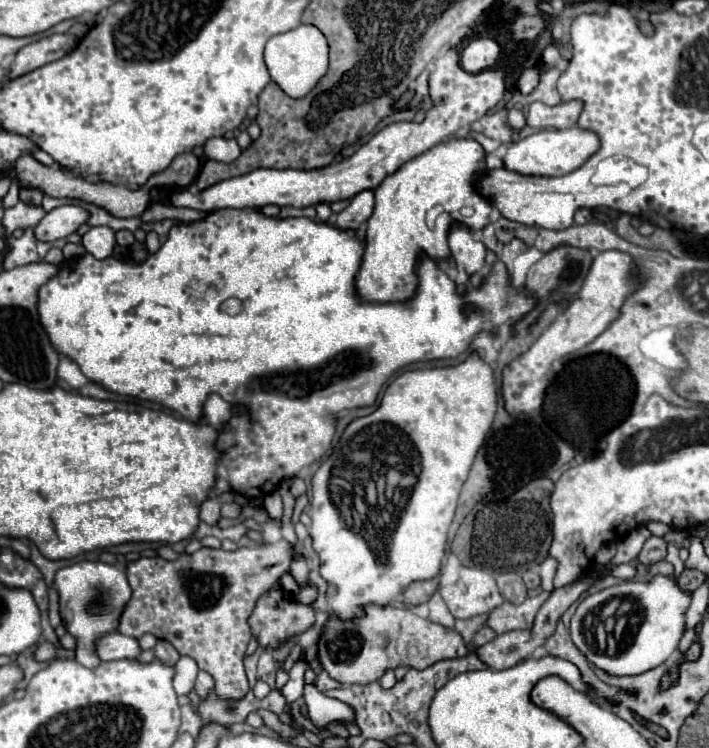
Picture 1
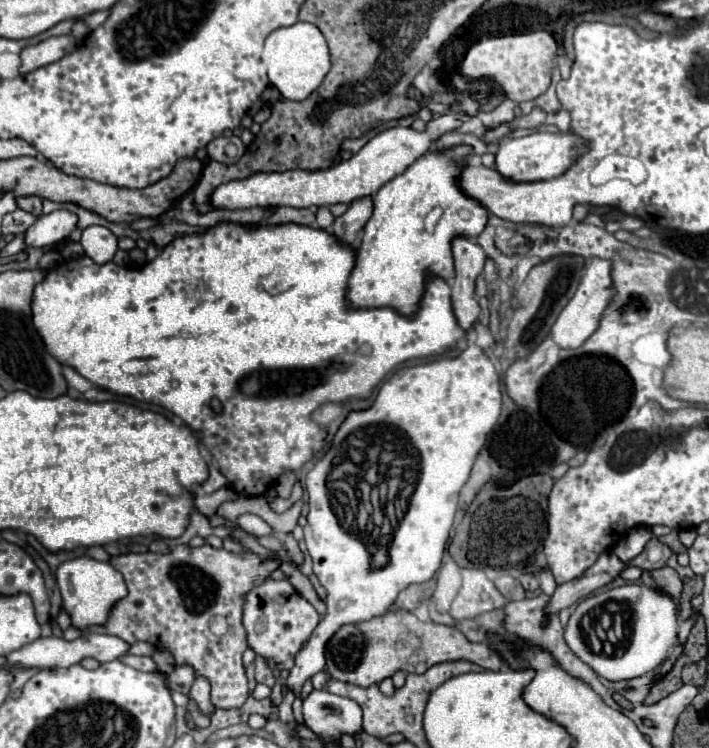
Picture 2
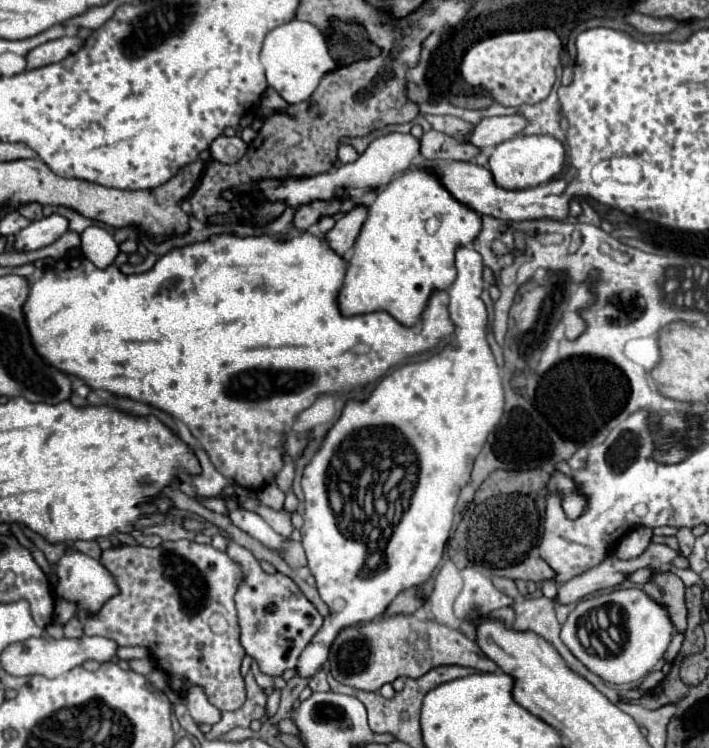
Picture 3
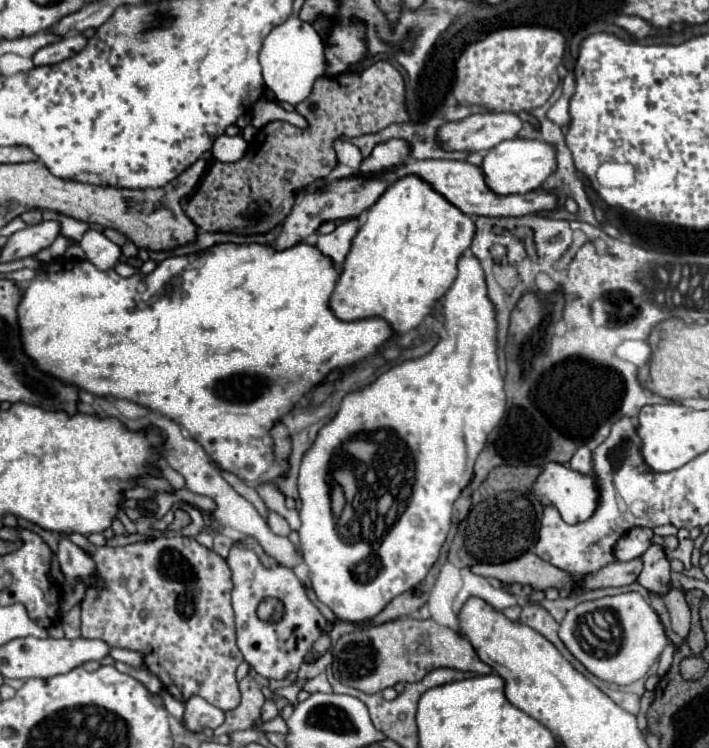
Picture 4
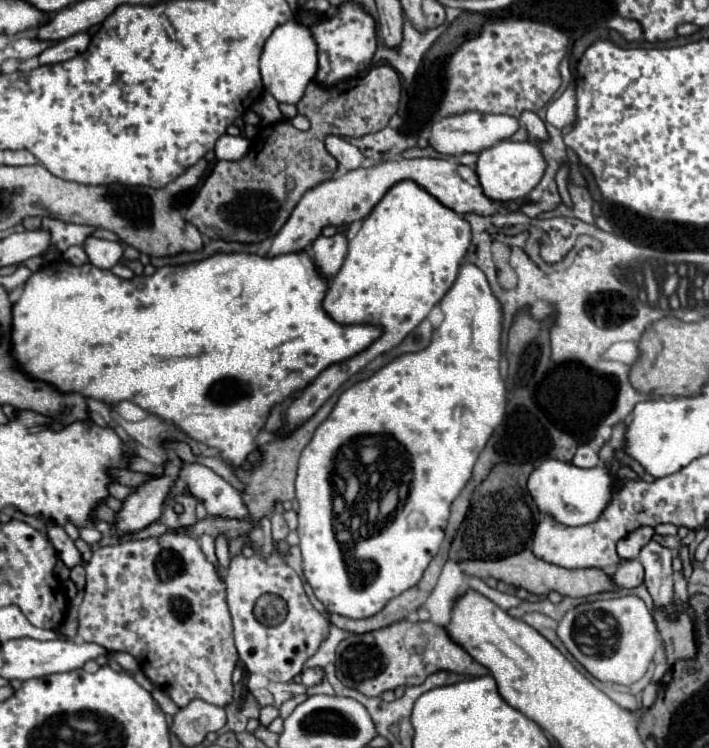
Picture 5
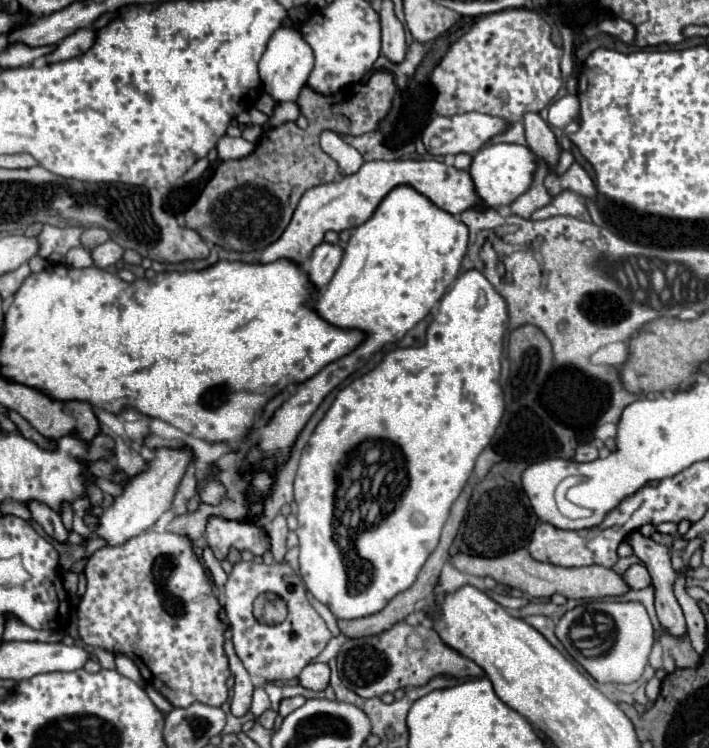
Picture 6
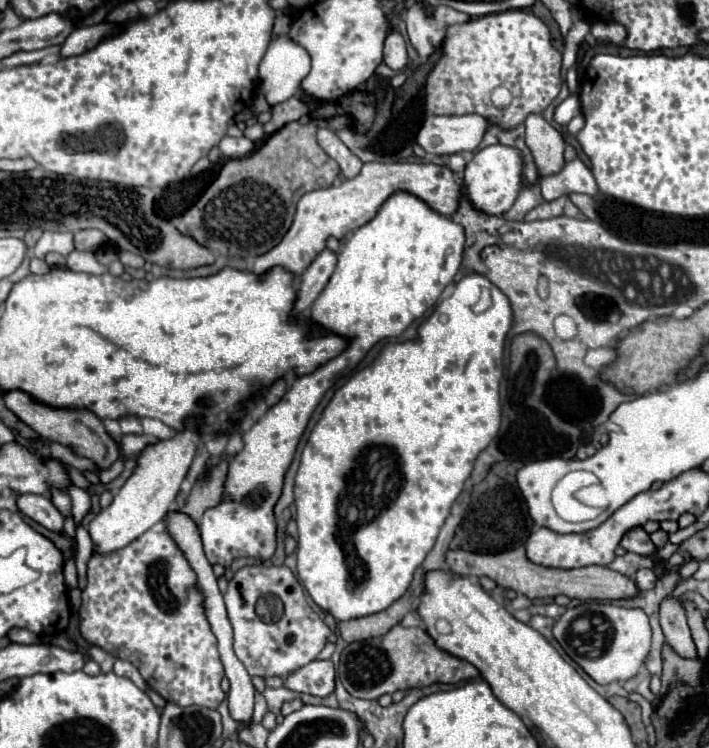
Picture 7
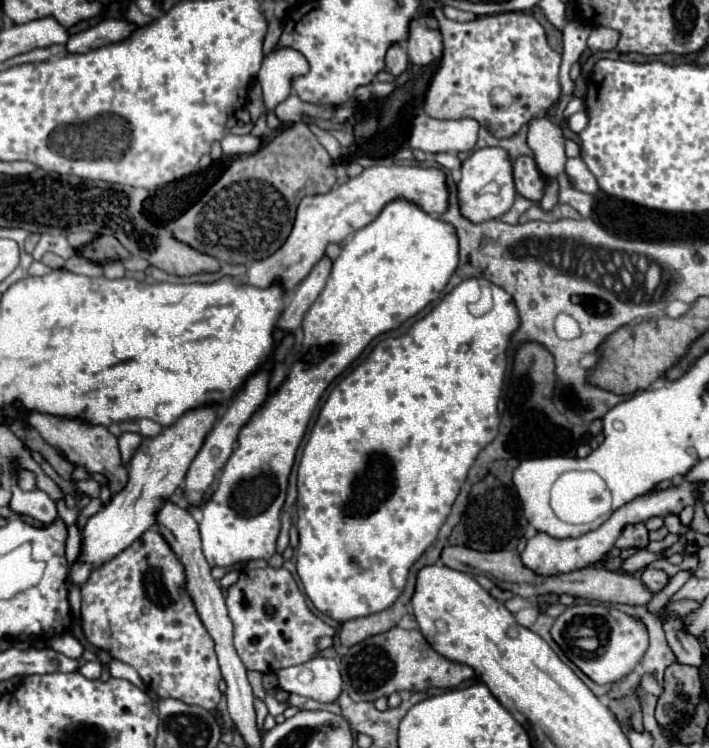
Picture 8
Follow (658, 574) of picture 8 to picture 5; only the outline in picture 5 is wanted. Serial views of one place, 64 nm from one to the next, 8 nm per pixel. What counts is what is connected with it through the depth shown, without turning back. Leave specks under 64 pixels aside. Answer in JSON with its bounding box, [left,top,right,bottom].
[610,560,644,588]

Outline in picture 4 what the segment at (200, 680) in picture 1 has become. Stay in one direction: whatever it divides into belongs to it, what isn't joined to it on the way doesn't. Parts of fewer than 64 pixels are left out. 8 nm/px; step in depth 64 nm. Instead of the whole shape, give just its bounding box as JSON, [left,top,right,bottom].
[184,696,224,732]

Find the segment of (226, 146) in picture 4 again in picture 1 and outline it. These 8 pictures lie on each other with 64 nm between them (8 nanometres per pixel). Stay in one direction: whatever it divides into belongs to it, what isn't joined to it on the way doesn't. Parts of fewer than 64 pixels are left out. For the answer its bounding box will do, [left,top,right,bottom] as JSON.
[204,138,240,162]

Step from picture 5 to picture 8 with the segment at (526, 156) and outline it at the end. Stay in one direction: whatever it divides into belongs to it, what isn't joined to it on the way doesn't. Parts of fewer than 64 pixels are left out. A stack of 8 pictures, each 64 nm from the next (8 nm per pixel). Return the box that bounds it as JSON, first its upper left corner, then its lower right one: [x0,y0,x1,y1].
[458,148,516,222]

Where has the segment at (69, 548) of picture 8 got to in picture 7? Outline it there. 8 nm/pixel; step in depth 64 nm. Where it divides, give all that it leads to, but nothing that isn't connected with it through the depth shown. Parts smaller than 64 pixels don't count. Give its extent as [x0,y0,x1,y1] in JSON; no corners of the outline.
[64,558,76,590]

